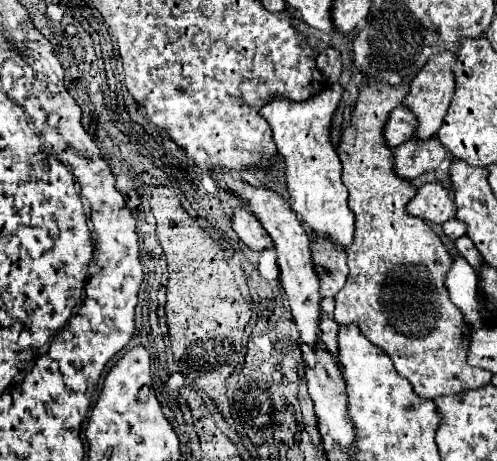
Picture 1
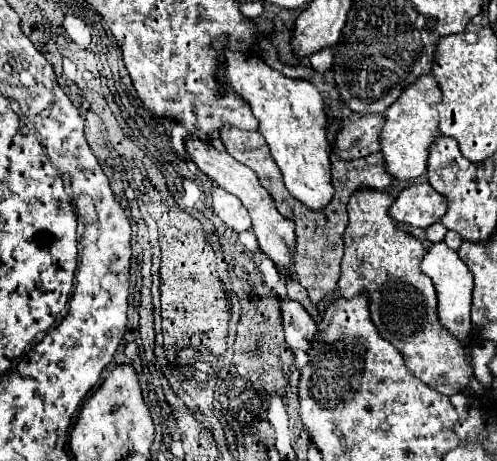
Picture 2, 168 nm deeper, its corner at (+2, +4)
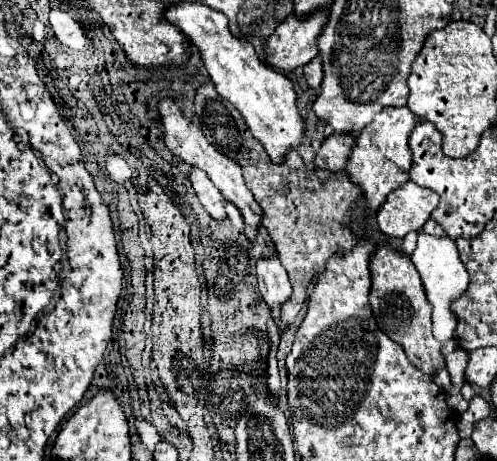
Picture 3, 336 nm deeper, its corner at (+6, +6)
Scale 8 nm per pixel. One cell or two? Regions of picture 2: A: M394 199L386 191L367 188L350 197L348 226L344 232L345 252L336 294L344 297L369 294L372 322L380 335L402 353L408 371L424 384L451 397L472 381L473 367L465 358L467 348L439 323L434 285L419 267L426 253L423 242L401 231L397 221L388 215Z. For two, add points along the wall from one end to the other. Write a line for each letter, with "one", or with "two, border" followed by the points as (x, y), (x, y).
A: one

